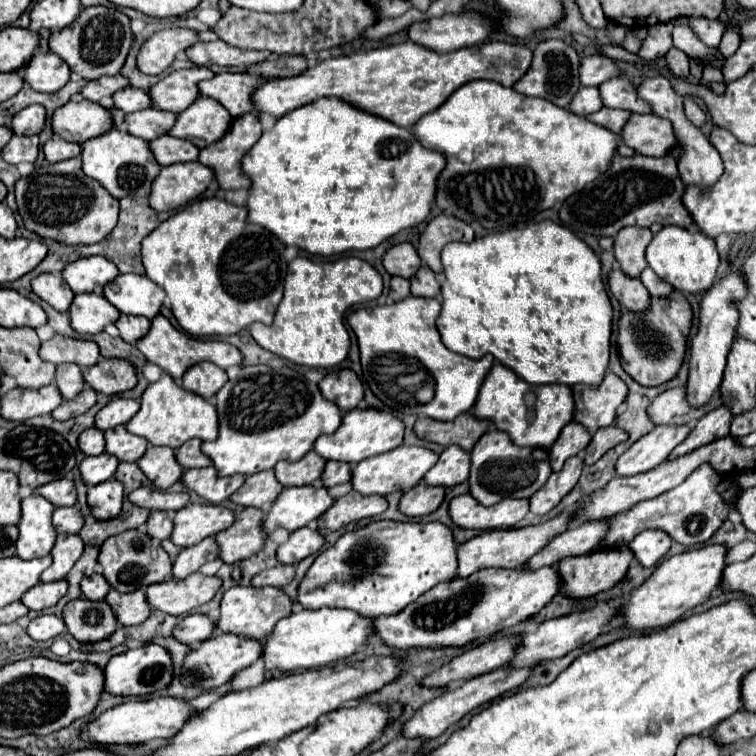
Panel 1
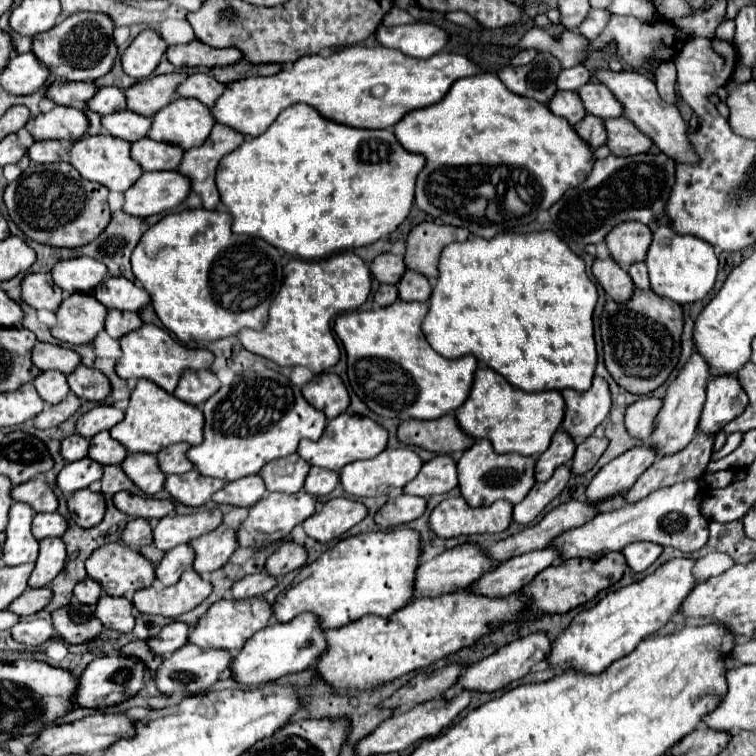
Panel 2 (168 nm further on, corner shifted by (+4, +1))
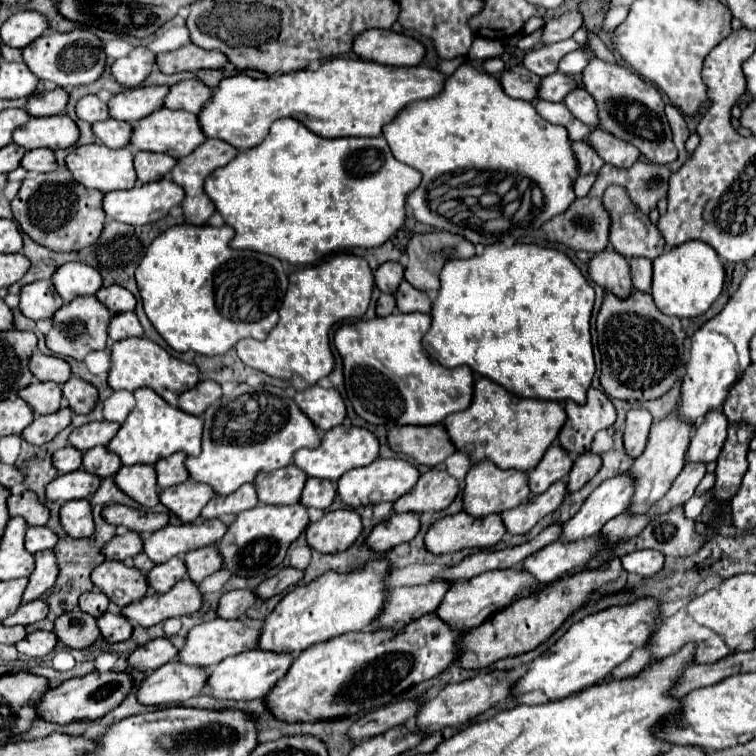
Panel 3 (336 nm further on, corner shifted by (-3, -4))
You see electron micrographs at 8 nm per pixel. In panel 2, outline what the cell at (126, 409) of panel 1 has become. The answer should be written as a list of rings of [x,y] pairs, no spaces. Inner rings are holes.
[[[98,405],[94,407],[92,411],[84,413],[80,419],[78,419],[78,425],[76,425],[76,431],[90,439],[94,437],[96,433],[100,431],[106,431],[106,429],[112,429],[116,423],[120,423],[124,419],[124,411],[114,407],[114,405]]]

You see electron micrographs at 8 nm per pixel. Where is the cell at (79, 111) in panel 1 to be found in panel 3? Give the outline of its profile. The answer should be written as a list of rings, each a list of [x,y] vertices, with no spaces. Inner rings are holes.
[[[47,116],[47,118],[31,118],[27,124],[13,132],[13,142],[25,150],[35,148],[71,148],[79,140],[79,130],[75,122],[65,116]]]

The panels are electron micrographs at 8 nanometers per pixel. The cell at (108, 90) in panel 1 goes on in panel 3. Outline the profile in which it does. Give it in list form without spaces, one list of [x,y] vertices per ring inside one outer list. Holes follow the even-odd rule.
[[[57,88],[53,92],[41,92],[41,94],[31,96],[27,100],[25,110],[29,116],[35,116],[35,118],[55,116],[55,114],[63,112],[67,100],[69,100],[69,94],[63,88]]]

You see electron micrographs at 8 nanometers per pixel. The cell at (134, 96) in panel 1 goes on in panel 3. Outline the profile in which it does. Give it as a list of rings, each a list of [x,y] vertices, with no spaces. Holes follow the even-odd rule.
[[[83,96],[77,106],[75,106],[75,112],[77,112],[77,118],[93,124],[93,122],[99,122],[99,120],[107,120],[109,114],[107,114],[107,104],[103,100],[99,100],[97,96]]]

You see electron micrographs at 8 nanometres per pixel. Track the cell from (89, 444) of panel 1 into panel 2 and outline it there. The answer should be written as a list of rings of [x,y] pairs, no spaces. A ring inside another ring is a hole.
[[[70,435],[62,441],[60,445],[60,453],[66,461],[78,461],[82,457],[86,457],[86,451],[90,447],[90,441],[82,435]]]

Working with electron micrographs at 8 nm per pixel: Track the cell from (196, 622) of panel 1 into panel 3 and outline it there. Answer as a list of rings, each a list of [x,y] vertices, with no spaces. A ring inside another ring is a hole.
[[[157,638],[151,640],[149,644],[137,646],[127,654],[127,664],[129,670],[139,670],[143,674],[149,674],[157,670],[159,666],[167,664],[177,656],[177,648],[167,640],[167,638]]]

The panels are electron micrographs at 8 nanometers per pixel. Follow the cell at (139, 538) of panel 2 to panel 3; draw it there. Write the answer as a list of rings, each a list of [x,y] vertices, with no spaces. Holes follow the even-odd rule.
[[[125,532],[123,536],[115,536],[113,540],[109,540],[109,544],[105,544],[105,548],[101,548],[101,554],[105,554],[105,558],[109,558],[109,560],[123,562],[127,558],[133,558],[141,550],[143,550],[141,536],[137,532]]]

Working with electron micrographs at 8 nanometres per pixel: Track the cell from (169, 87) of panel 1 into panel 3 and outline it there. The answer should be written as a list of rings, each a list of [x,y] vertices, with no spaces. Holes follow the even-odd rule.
[[[139,86],[119,92],[107,102],[109,116],[135,124],[137,120],[141,120],[141,116],[149,116],[155,110],[163,108],[163,98],[167,96],[167,92],[169,86]]]

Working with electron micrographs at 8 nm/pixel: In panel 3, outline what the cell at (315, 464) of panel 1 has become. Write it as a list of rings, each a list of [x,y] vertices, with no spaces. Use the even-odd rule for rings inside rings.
[[[285,466],[273,472],[261,472],[255,478],[255,488],[259,502],[271,504],[271,506],[283,506],[283,504],[297,504],[301,496],[301,488],[305,486],[305,472],[301,472],[297,466]]]

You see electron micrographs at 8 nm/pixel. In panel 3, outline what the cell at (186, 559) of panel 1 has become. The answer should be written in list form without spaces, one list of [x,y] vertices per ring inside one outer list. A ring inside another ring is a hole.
[[[171,558],[163,564],[153,566],[153,570],[147,574],[147,582],[149,582],[149,588],[153,592],[165,594],[165,592],[169,592],[169,588],[173,584],[183,580],[185,574],[187,574],[187,570],[185,570],[183,560],[181,558]]]

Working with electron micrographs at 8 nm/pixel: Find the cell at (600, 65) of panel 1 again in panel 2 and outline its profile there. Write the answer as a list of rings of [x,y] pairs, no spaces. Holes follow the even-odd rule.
[[[576,65],[576,67],[570,67],[570,69],[564,69],[560,75],[558,75],[558,89],[578,89],[582,85],[586,85],[592,77],[592,71],[588,71],[584,65]]]

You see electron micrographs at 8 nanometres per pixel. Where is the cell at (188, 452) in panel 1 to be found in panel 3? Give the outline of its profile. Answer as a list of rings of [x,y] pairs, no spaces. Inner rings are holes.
[[[177,452],[165,460],[159,460],[155,464],[155,470],[157,470],[157,486],[163,490],[163,488],[169,488],[169,486],[177,486],[177,484],[183,484],[185,480],[189,480],[189,472],[185,468],[185,458],[187,454],[183,452]]]

